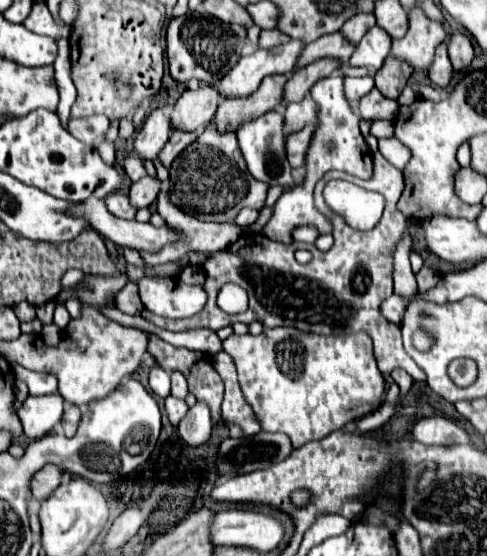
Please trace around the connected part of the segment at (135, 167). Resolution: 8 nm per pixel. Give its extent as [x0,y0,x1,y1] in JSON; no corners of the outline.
[123,154,145,182]

